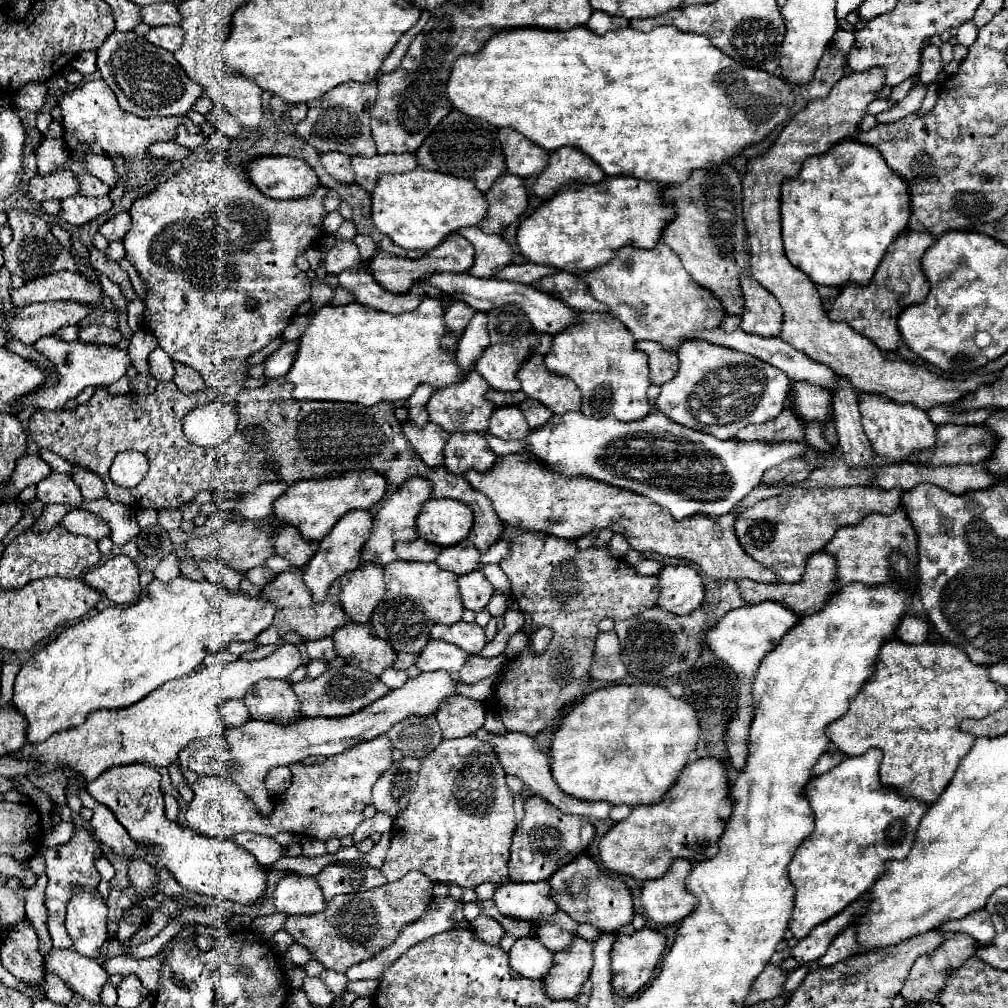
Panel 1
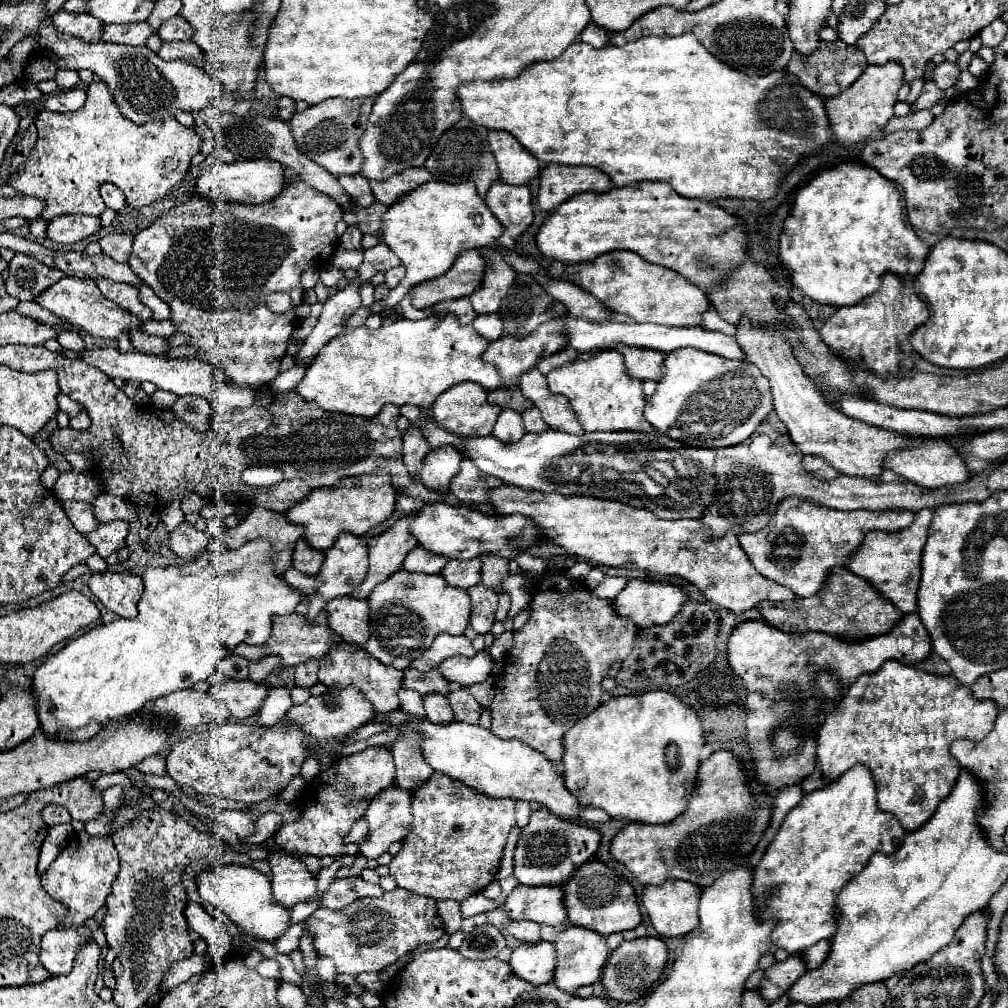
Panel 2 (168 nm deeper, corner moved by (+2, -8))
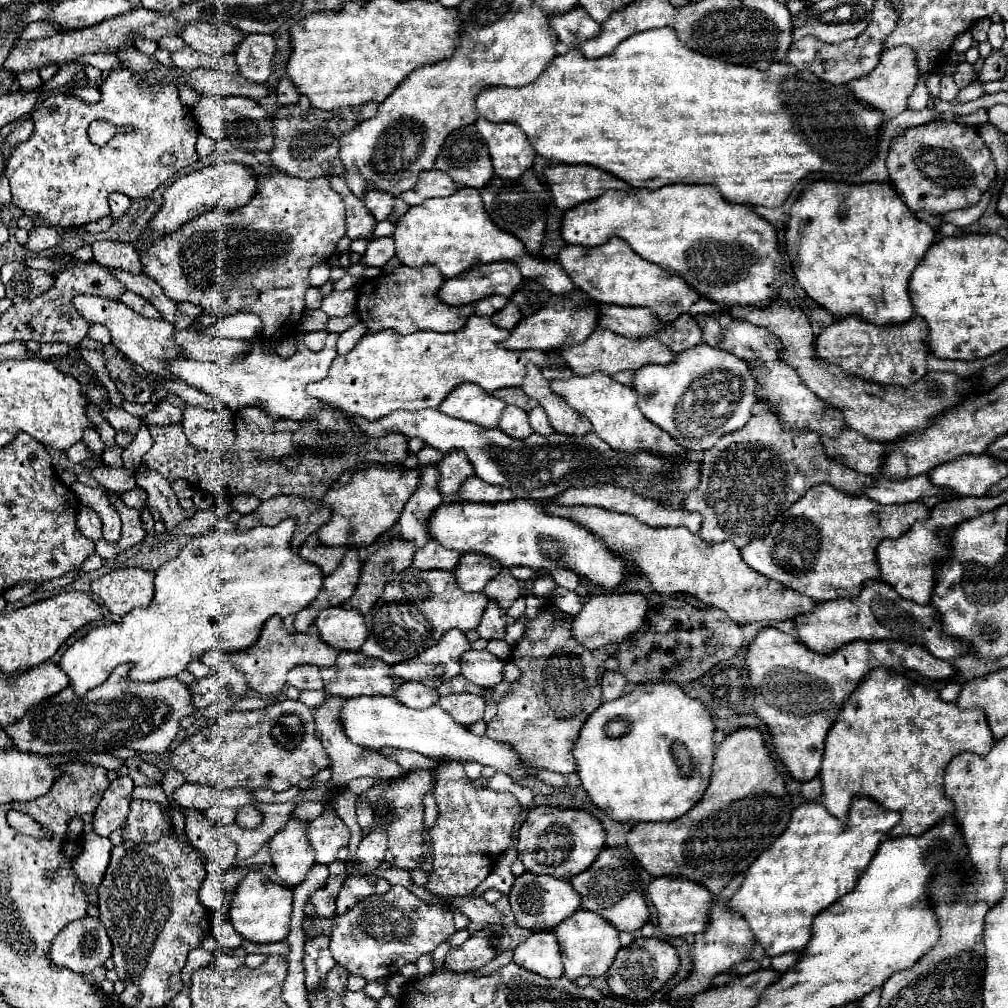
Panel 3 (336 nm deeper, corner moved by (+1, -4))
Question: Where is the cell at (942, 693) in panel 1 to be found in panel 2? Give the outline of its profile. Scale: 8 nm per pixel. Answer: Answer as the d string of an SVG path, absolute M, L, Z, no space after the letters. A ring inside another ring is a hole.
M888 660L878 672L862 674L842 698L838 714L826 718L818 728L818 768L822 770L824 782L834 782L856 764L872 770L878 790L878 806L892 812L900 820L902 828L912 832L932 818L938 804L952 792L958 780L960 766L950 756L950 744L960 738L980 742L980 738L986 738L994 728L996 716L998 708L992 700L972 698L970 688L960 686L952 676L934 676L914 666Z

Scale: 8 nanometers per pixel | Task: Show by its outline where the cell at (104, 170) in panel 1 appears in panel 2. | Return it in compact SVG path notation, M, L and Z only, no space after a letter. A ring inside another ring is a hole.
M102 184L102 186L100 186L100 194L102 194L102 198L104 198L104 204L106 204L108 208L116 210L116 212L126 204L126 196L122 194L122 190L114 188L112 184Z

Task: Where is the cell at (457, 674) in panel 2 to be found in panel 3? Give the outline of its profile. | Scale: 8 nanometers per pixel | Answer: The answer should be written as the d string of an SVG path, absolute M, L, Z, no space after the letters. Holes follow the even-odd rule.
M467 650L463 658L459 660L461 664L461 674L481 686L481 688L493 688L501 682L503 678L503 660L493 656L489 650Z

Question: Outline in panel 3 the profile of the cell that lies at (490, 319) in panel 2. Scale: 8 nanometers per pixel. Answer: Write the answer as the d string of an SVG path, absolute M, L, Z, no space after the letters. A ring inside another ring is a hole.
M507 304L503 310L499 310L497 314L491 316L491 322L493 322L497 328L503 328L503 330L513 330L519 320L521 320L521 314L519 314L519 310L515 310L515 306L511 306L511 304Z

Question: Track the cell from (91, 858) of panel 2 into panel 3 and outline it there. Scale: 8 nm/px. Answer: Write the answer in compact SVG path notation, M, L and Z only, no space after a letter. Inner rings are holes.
M95 832L83 836L81 854L71 858L71 870L83 886L83 894L89 906L99 906L99 886L105 878L105 870L111 858L111 840Z

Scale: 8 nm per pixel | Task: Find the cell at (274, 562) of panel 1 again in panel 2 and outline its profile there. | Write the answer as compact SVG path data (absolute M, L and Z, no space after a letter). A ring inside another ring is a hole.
M342 534L334 542L334 546L330 550L326 550L324 556L326 556L324 566L322 566L320 574L316 574L316 576L306 576L306 574L298 572L296 568L286 570L286 574L284 574L284 580L290 586L294 586L298 590L304 590L308 594L308 614L306 614L306 620L310 624L314 622L314 618L324 610L324 606L330 600L352 594L362 584L362 580L366 578L366 570L368 570L368 546L366 546L366 540L362 536Z

